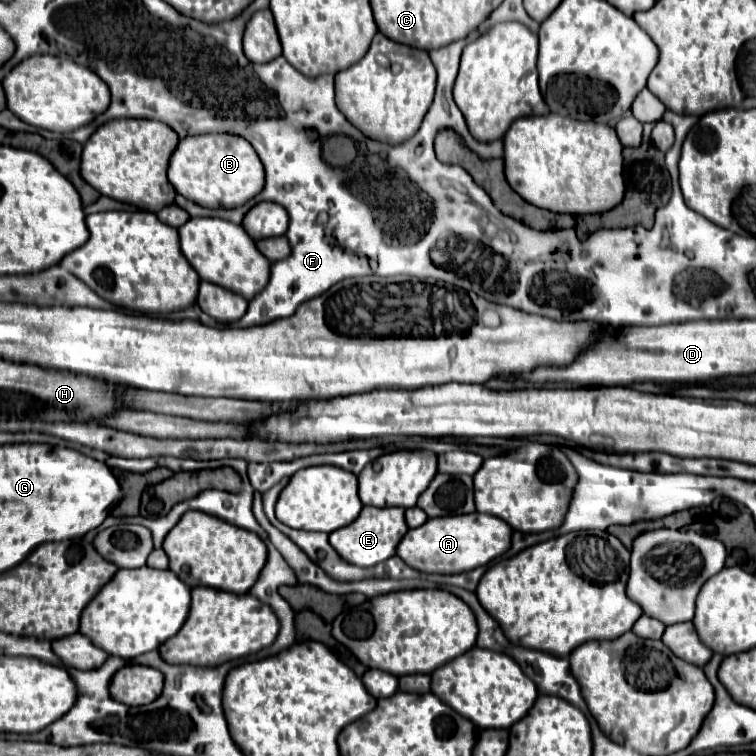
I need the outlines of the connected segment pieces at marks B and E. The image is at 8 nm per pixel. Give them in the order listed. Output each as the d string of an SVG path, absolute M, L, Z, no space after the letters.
M228 133L194 135L194 137L184 137L178 143L170 159L168 179L180 195L202 207L232 209L244 205L262 191L264 167L256 151L242 137Z
M364 507L354 523L342 527L340 531L330 533L330 545L348 563L354 563L358 567L372 567L396 555L396 547L400 539L406 535L406 531L408 525L404 521L404 507L388 507L388 509Z

